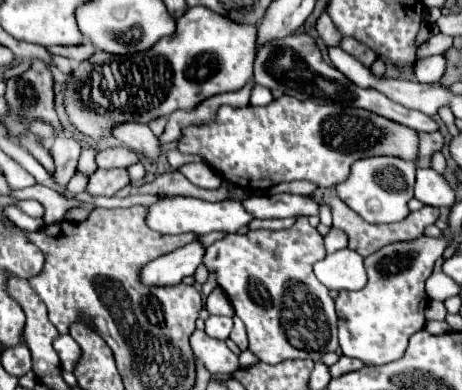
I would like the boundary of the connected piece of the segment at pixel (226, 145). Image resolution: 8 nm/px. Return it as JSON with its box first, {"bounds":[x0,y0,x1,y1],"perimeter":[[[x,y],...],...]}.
{"bounds":[178,96,420,190],"perimeter":[[[282,96],[278,100],[272,100],[268,106],[246,106],[238,110],[230,106],[222,106],[218,110],[216,122],[212,122],[210,126],[186,128],[184,136],[178,140],[178,148],[180,152],[186,152],[186,154],[200,154],[224,180],[230,180],[232,184],[244,190],[272,188],[278,182],[290,182],[290,180],[308,180],[318,184],[320,188],[330,188],[344,182],[350,176],[350,166],[362,158],[396,156],[400,160],[408,160],[416,164],[418,140],[420,136],[416,130],[364,108],[338,106],[338,104],[320,106],[310,100]]]}

